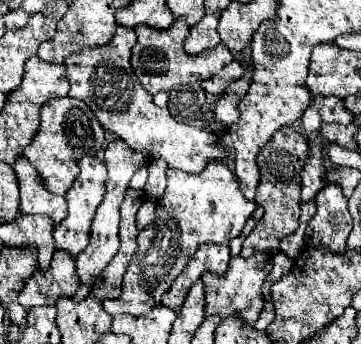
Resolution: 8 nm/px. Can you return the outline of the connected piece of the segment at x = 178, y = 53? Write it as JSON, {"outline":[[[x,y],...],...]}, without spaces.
{"outline":[[[178,19],[168,31],[152,31],[150,27],[136,27],[138,43],[132,49],[130,61],[132,61],[132,69],[134,69],[136,77],[140,79],[140,83],[144,85],[144,89],[150,95],[156,95],[158,91],[170,91],[182,83],[210,79],[212,75],[216,75],[218,69],[222,69],[224,65],[228,65],[232,61],[232,55],[228,55],[228,49],[224,45],[218,45],[216,49],[206,51],[204,55],[190,57],[184,51],[184,39],[188,37],[189,29],[186,27],[184,19]]]}

